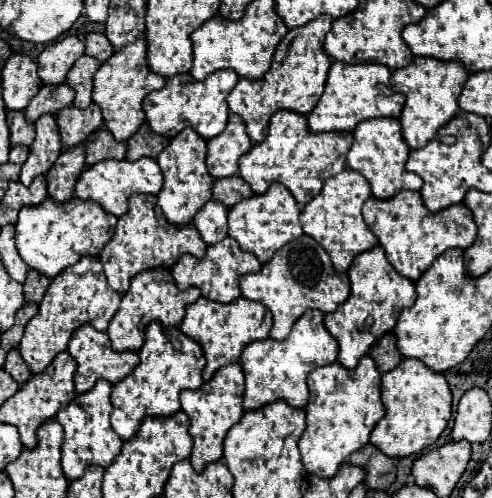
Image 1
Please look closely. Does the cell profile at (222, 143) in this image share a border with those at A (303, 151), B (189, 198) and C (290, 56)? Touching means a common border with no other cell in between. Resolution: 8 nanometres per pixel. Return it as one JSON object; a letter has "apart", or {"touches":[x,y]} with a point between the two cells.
{"A":{"touches":[239,159]},"B":{"touches":[206,164]},"C":{"touches":[244,126]}}

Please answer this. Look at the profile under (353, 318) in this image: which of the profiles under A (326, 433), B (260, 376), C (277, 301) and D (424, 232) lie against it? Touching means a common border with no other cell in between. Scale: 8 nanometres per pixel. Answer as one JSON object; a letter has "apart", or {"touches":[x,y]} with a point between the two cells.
{"A":{"touches":[348,368]},"B":{"touches":[332,335]},"C":{"touches":[347,297]},"D":{"touches":[393,265]}}

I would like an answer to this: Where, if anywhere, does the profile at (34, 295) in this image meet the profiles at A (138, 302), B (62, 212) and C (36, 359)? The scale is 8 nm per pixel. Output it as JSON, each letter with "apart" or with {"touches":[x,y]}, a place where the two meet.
{"A":"apart","B":{"touches":[41,273]},"C":{"touches":[45,292]}}

